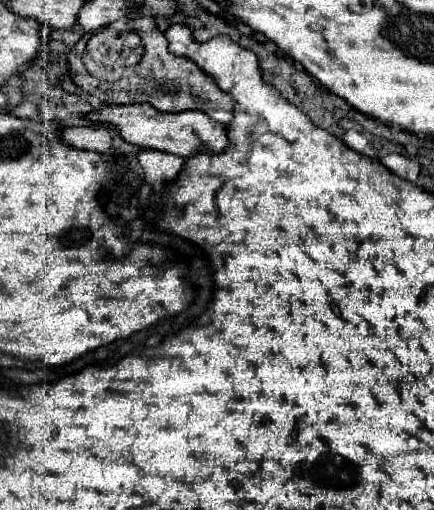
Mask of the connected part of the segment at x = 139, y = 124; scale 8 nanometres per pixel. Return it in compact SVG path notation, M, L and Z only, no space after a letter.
M150 103L104 105L102 109L88 113L86 119L94 121L94 123L112 125L120 133L120 137L132 145L154 149L154 151L164 151L164 153L174 153L184 159L198 153L198 149L202 149L202 147L208 147L210 151L220 153L228 145L226 127L212 121L200 109L188 109L188 111L180 111L180 113L162 113L162 111L154 109Z

